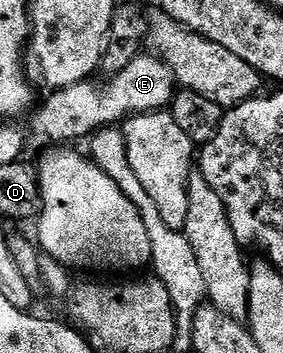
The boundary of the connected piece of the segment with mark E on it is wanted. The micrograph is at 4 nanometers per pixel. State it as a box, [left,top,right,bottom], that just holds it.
[31,53,178,145]

